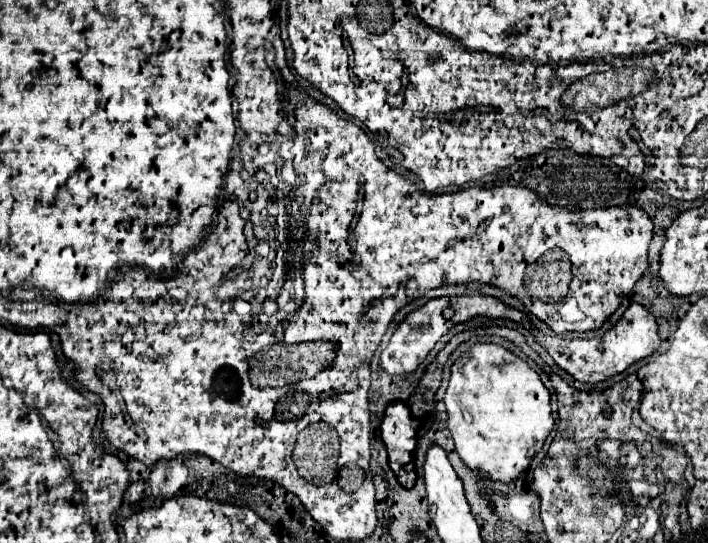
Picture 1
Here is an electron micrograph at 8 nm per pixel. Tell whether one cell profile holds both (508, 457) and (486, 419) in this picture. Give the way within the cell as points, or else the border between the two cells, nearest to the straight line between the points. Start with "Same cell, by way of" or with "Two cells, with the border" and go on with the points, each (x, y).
Same cell, by way of (510, 433)

